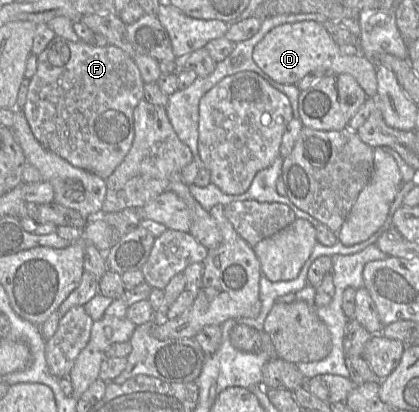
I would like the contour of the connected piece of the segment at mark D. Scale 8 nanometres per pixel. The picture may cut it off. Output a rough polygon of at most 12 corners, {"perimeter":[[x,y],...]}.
{"perimeter":[[316,21],[273,28],[253,60],[281,84],[322,70],[377,96],[375,63]]}

